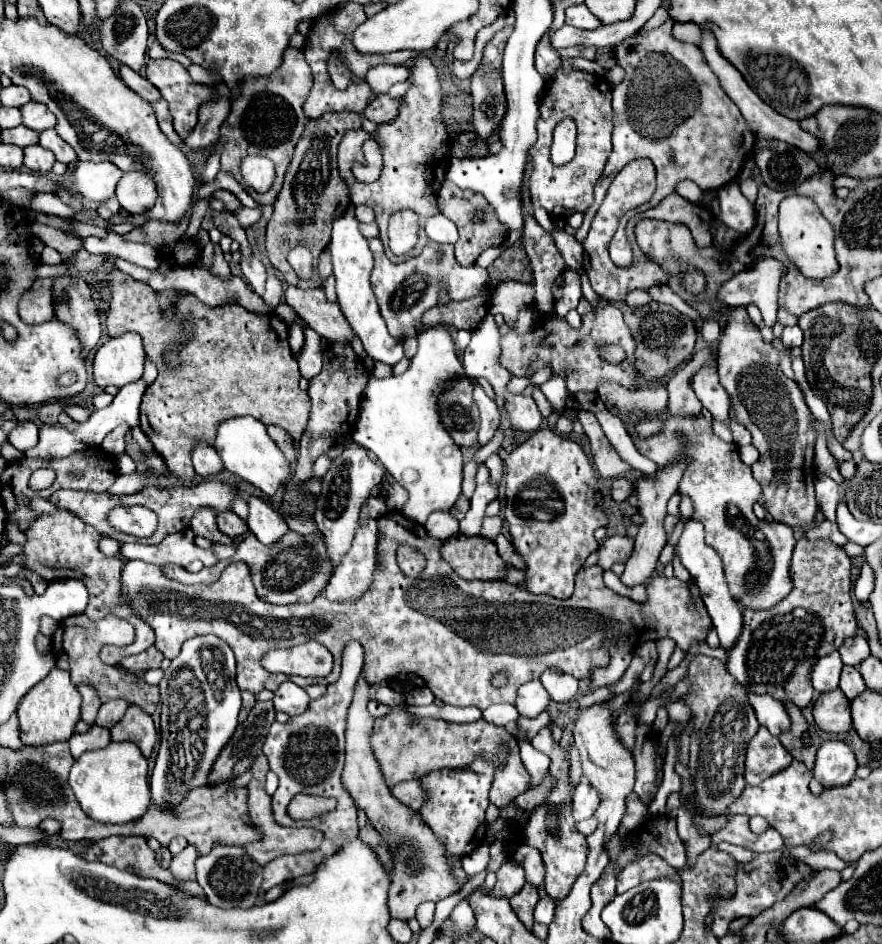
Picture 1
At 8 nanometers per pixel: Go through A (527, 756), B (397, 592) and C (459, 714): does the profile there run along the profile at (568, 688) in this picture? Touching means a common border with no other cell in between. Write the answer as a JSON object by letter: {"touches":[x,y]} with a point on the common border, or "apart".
{"A":"apart","B":{"touches":[560,671]},"C":"apart"}

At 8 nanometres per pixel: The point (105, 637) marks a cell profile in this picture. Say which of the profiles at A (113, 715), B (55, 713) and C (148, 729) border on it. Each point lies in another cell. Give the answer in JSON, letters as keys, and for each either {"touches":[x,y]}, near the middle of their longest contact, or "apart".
{"A":{"touches":[118,698]},"B":{"touches":[71,679]},"C":{"touches":[141,709]}}

